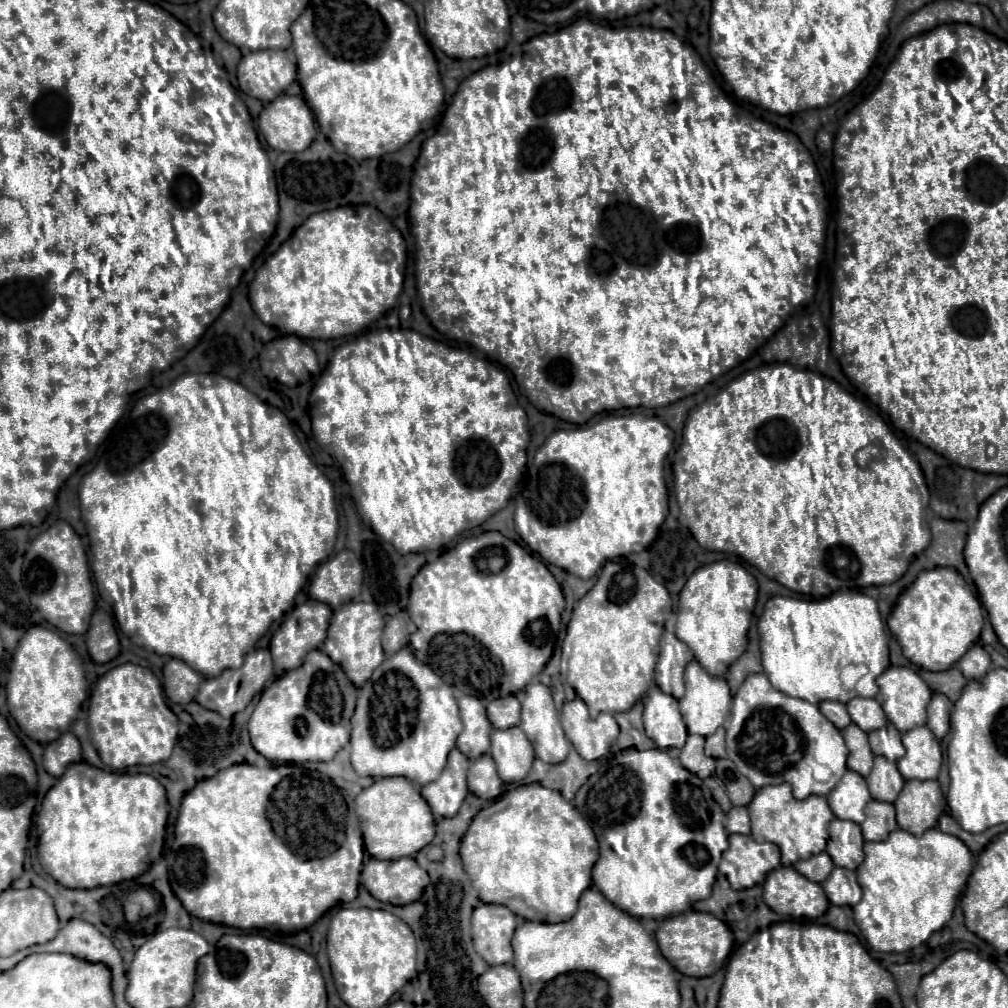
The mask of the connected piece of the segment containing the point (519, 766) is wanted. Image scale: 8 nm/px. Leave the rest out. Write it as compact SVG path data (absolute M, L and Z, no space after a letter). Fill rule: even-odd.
M519 726L507 730L493 730L491 756L495 758L503 782L523 780L535 760L531 742L527 742L527 736L523 734L523 730L519 730Z

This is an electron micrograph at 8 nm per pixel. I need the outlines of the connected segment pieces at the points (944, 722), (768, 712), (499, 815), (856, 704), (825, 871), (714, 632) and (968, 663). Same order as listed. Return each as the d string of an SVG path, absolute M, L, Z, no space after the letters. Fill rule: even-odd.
M935 692L929 706L927 706L927 726L929 730L941 740L949 732L949 708L951 702L945 694Z
M751 674L739 686L739 690L735 694L731 716L727 722L727 758L731 758L735 762L737 770L745 778L749 778L749 782L755 788L761 788L767 784L789 782L795 798L805 798L813 792L817 792L819 796L827 796L847 770L847 766L845 766L847 754L849 754L849 750L843 742L841 732L835 730L835 726L831 726L831 722L827 722L827 718L821 716L817 706L809 704L807 700L791 698L791 696L785 696L783 692L775 690L765 674ZM791 768L797 768L797 776L785 774L785 772L791 772Z
M539 782L513 788L479 810L461 840L459 854L465 858L463 866L487 904L503 904L517 916L537 922L567 922L575 910L583 890L591 886L591 870L599 858L599 848L591 826L575 810L575 806L557 790L549 790Z
M853 698L847 702L847 710L851 720L863 732L871 732L887 724L887 716L875 698Z
M823 852L823 854L811 856L809 860L797 862L793 868L813 882L823 882L829 876L829 872L833 870L833 862L831 862L831 856L827 852Z
M719 560L697 568L679 594L677 638L683 640L697 662L713 676L723 676L729 664L747 648L751 610L757 600L757 580L741 564Z
M975 644L975 646L969 648L967 654L957 662L957 668L965 674L967 680L971 680L971 678L983 678L983 674L987 674L987 670L991 668L991 658L989 658L989 654L983 650L983 646Z

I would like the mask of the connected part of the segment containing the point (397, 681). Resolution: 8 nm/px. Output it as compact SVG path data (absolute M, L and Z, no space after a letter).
M409 648L385 658L385 662L373 672L371 680L359 688L351 726L351 764L359 776L405 776L421 786L439 778L441 770L445 768L447 754L455 748L455 740L463 730L453 688L443 682L443 678L439 678L427 664L419 662Z

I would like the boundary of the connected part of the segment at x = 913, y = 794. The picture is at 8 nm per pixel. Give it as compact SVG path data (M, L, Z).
M907 780L899 798L895 800L897 824L921 836L933 828L943 812L943 792L937 780Z

